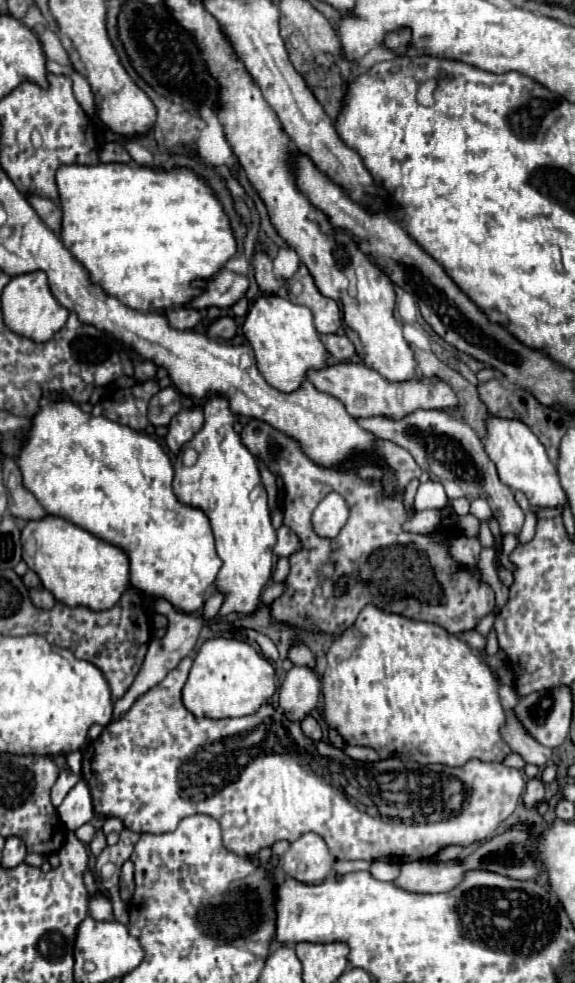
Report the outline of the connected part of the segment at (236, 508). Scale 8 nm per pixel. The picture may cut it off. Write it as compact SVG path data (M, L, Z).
M215 396L205 402L203 412L203 428L185 444L185 448L197 452L197 462L193 466L183 466L177 458L173 492L179 502L185 502L185 506L205 510L205 516L211 522L217 556L223 562L215 582L215 588L225 596L221 614L253 614L261 606L261 592L271 580L273 546L277 542L269 518L267 492L261 484L257 458L243 446L239 434L233 430L235 416L229 410L227 400Z

